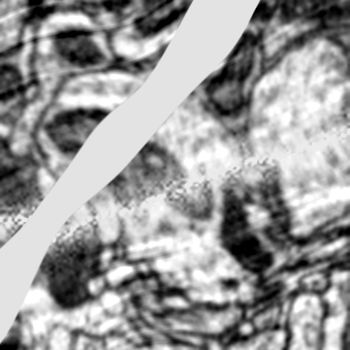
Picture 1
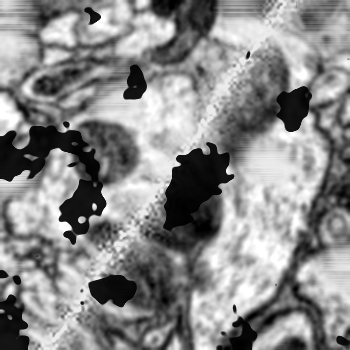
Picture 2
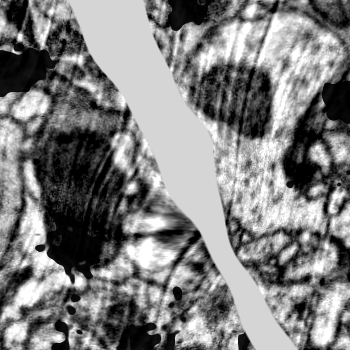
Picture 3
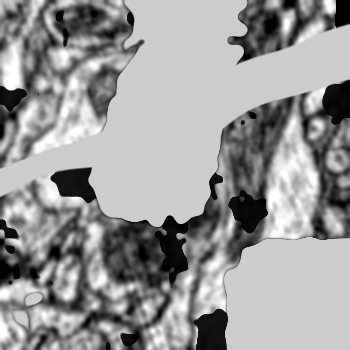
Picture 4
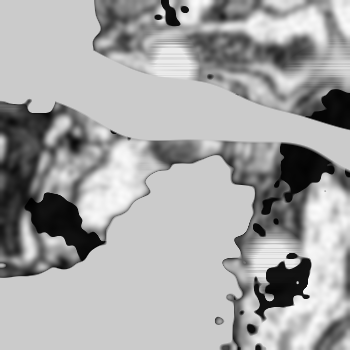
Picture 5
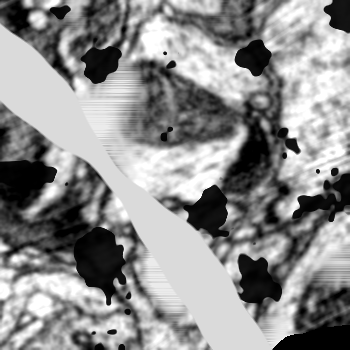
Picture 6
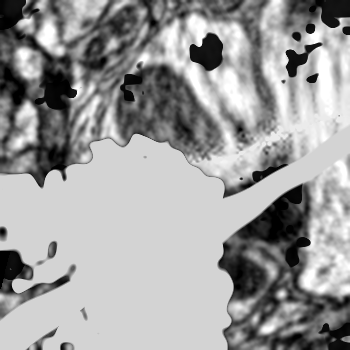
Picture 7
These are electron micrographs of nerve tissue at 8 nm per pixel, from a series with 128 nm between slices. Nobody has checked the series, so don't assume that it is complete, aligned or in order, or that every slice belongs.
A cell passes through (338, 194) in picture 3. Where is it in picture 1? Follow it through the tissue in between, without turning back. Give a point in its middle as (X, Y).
(312, 281)

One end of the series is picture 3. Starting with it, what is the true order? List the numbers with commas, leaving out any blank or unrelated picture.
3, 1, 6, 7, 2, 4, 5

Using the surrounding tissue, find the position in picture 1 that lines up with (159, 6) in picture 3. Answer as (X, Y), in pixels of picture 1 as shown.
(18, 47)

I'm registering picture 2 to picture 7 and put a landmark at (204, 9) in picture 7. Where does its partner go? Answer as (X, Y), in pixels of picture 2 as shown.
(165, 65)

